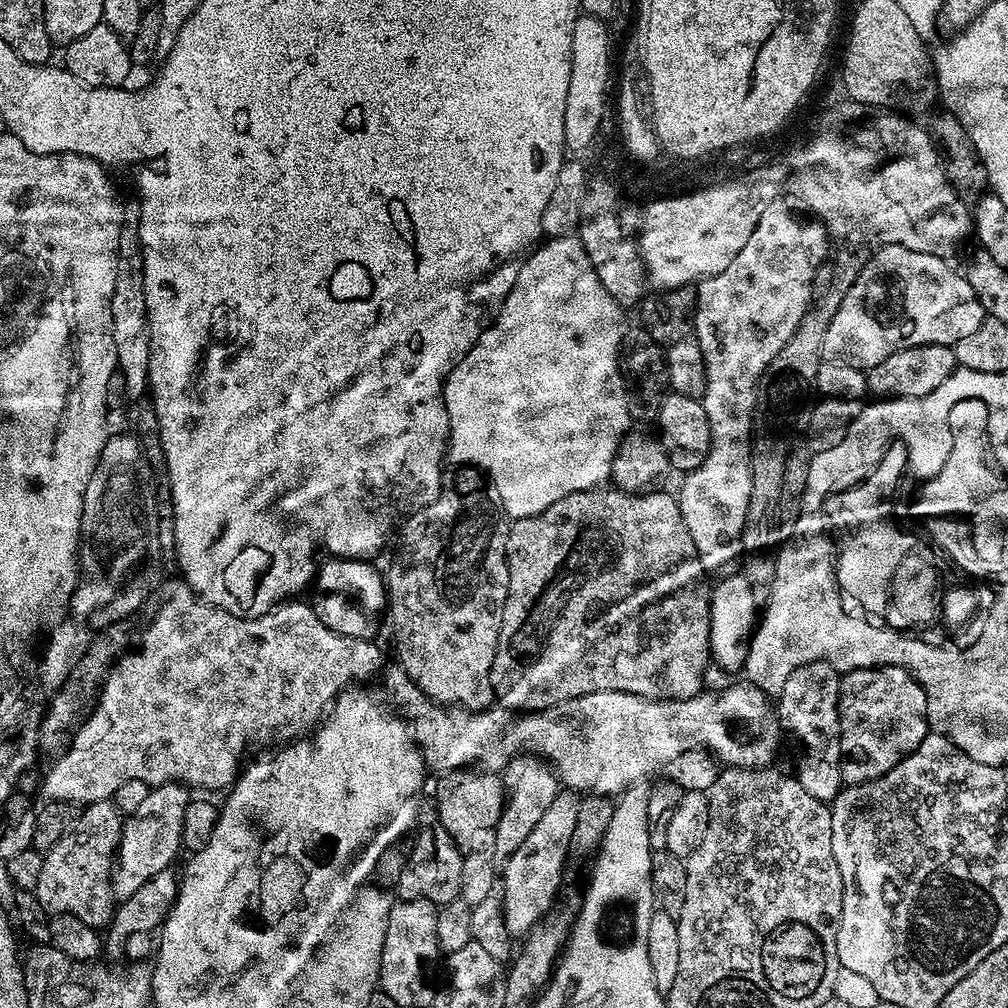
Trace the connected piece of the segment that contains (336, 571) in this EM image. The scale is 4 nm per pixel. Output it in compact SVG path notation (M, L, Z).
M339 558L325 559L325 564L319 565L318 571L314 577L314 583L311 585L310 603L314 614L334 634L346 634L346 638L362 638L363 640L372 640L375 632L380 628L380 619L385 619L388 606L388 589L386 587L385 577L375 568L375 563L367 560L341 560Z

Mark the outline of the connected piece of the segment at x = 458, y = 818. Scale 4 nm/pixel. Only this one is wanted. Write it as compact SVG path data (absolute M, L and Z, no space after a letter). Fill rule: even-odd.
M471 767L455 768L453 772L445 772L436 784L434 803L442 818L442 826L446 826L446 834L454 838L461 849L468 848L471 840L479 832L496 827L498 818L504 809L504 782L492 770L473 770Z

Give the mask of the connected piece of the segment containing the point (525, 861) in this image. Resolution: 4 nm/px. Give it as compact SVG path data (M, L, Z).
M550 802L550 810L542 814L538 826L530 830L526 842L522 842L522 846L518 846L518 850L514 850L514 854L510 854L502 864L503 912L506 926L516 938L527 934L554 908L552 899L560 888L560 871L566 867L566 861L556 856L556 808L560 808L560 804Z

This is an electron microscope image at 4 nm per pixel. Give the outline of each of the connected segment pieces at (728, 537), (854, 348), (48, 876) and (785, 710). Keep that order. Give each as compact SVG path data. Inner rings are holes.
M783 199L775 200L774 202L770 202L770 206L766 206L766 210L762 213L762 218L758 218L758 226L754 226L754 234L750 234L749 240L746 242L746 246L742 246L742 250L738 250L738 254L734 258L734 262L730 262L730 266L726 266L726 270L722 270L718 274L714 274L713 276L708 276L705 280L699 281L695 285L696 290L696 322L694 325L694 339L700 343L702 346L702 358L706 362L706 386L704 387L704 394L702 397L702 403L704 405L704 409L706 410L706 418L710 422L710 446L708 447L708 452L704 456L704 460L700 465L690 473L687 473L683 477L684 480L680 484L680 492L678 491L678 501L680 503L681 510L681 518L682 522L686 524L686 530L690 530L690 538L694 538L694 546L696 547L697 553L700 556L700 561L702 562L702 566L704 567L705 573L713 574L712 572L719 573L721 570L719 568L724 568L727 564L732 564L741 559L742 549L740 547L740 535L742 534L742 530L744 529L744 523L746 522L746 510L748 509L748 499L750 498L750 458L752 457L752 415L756 412L756 389L760 387L760 379L762 378L762 374L766 370L766 366L770 366L770 362L774 362L774 354L778 354L778 350L782 350L782 346L786 346L786 342L790 342L790 334L794 334L794 330L798 330L798 322L802 322L802 318L806 314L806 310L808 309L809 304L812 303L814 299L814 293L812 290L812 283L814 282L814 274L818 270L818 266L820 264L825 263L829 259L828 256L828 243L830 243L830 237L828 234L827 228L824 227L823 224L819 222L811 222L812 224L803 224L802 221L796 220L796 216L792 213L792 208L788 204L784 204L785 201Z
M897 244L880 246L873 252L876 253L865 259L864 268L858 274L854 286L850 286L846 298L842 298L842 306L838 306L834 322L830 322L830 330L826 330L825 357L867 370L890 358L890 354L898 354L898 350L906 350L910 346L957 344L972 331L978 330L978 326L982 326L986 318L982 302L971 289L967 275L961 269L959 272L951 268L945 257L906 250L906 246Z
M99 800L87 805L70 830L44 853L42 875L38 877L35 893L45 913L73 916L97 930L111 924L114 911L112 870L124 821L125 817L112 800Z
M806 662L798 666L798 670L790 674L790 678L786 678L774 704L781 729L786 733L787 739L789 736L796 743L796 781L805 788L806 794L825 802L830 802L845 787L840 765L840 677L841 673L830 662Z

